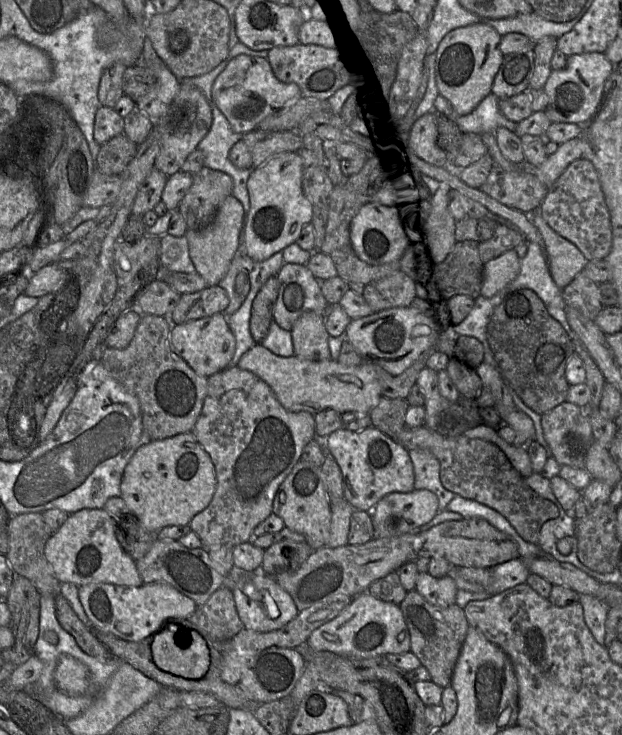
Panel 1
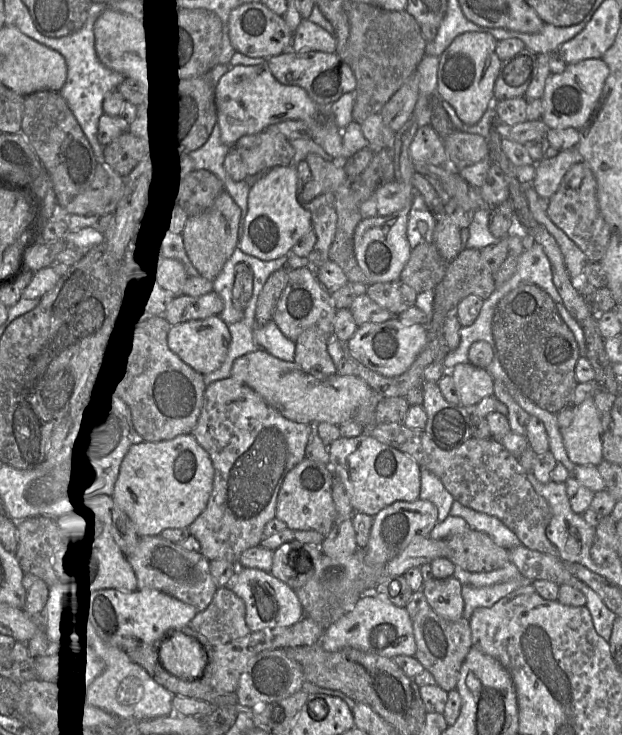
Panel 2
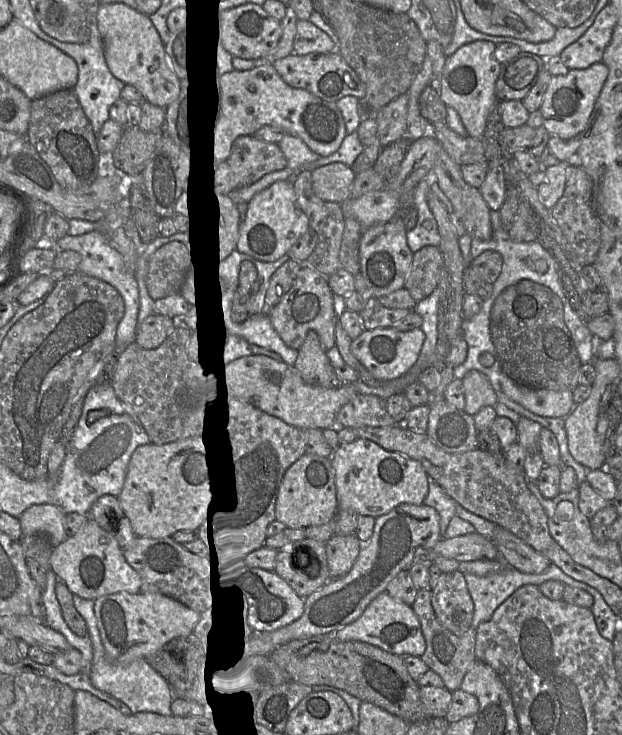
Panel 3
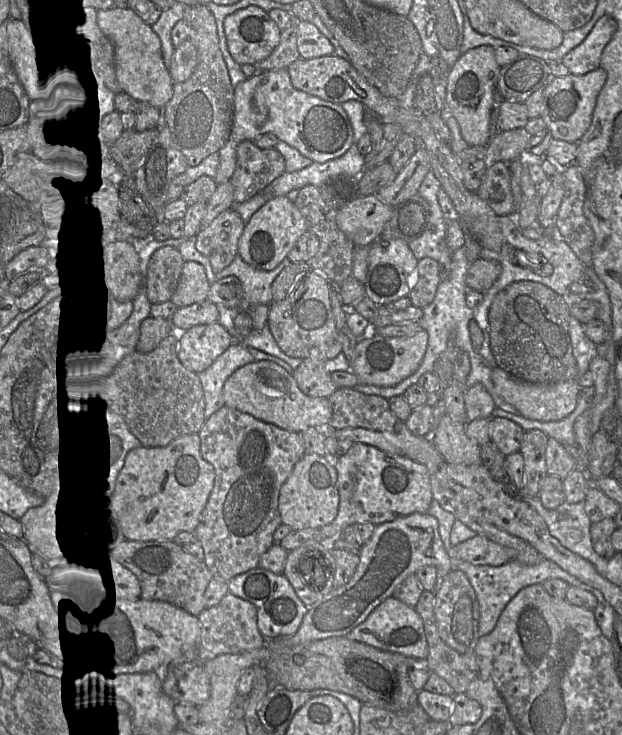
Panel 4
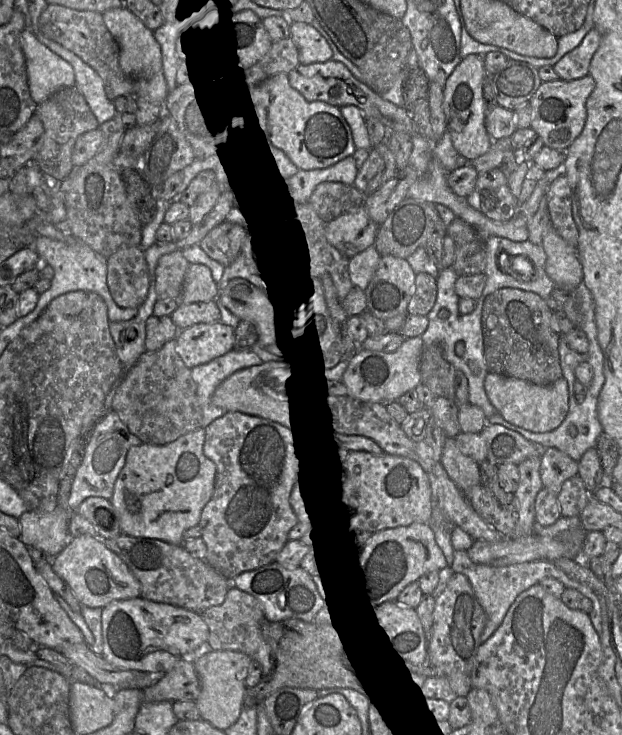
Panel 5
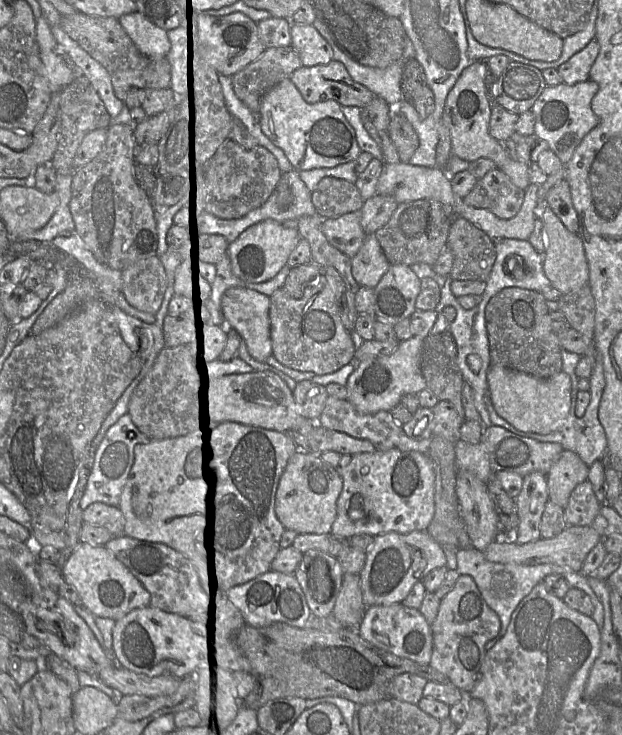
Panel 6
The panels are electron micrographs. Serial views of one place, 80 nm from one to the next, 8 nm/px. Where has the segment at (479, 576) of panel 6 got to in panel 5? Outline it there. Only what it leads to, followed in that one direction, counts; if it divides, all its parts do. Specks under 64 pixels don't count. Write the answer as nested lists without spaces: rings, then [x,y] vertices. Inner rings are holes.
[[[455,550],[451,568],[455,573],[461,573],[467,576],[481,606],[486,613],[487,622],[481,635],[482,643],[487,641],[498,629],[505,618],[508,609],[517,596],[523,591],[529,589],[531,586],[538,584],[546,577],[553,577],[562,582],[566,587],[574,588],[588,597],[592,602],[592,609],[589,613],[590,619],[598,635],[600,636],[602,633],[602,611],[597,593],[586,584],[571,578],[553,562],[538,560],[507,566],[489,566],[474,563],[469,558],[468,553],[465,550]]]

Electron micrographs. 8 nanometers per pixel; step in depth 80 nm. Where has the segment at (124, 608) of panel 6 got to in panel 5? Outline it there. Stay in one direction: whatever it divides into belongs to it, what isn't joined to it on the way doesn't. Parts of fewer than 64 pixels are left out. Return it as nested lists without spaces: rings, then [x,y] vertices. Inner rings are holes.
[[[81,535],[72,537],[66,547],[52,559],[54,572],[71,588],[78,601],[91,608],[103,608],[114,600],[139,598],[141,586],[127,565],[99,537]]]

